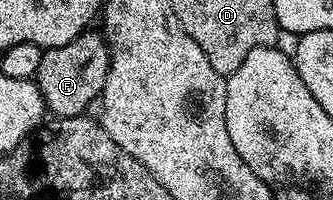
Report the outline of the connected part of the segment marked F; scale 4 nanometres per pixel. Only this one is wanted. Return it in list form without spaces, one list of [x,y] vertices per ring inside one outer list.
[[[88,30],[73,38],[73,42],[65,42],[65,46],[46,49],[41,66],[37,66],[37,74],[33,77],[43,95],[46,111],[55,118],[84,115],[87,107],[102,97],[110,65],[111,51],[99,30]]]

